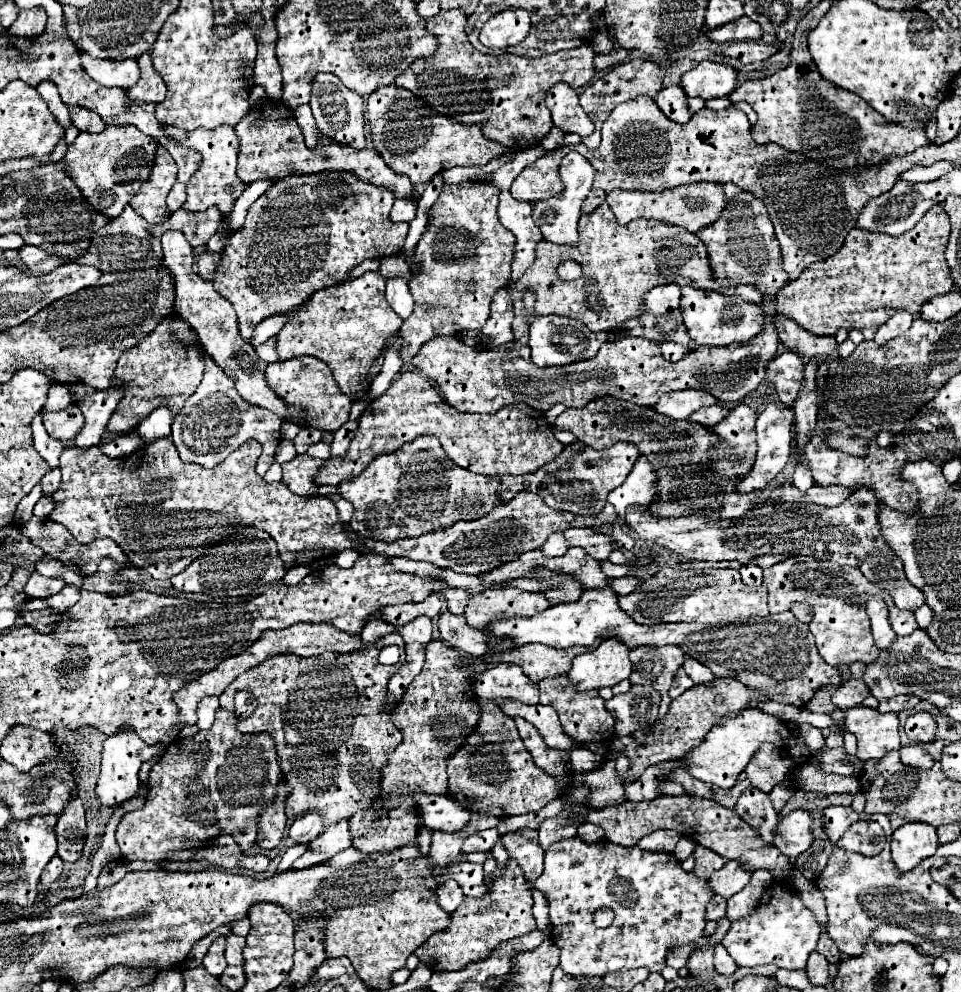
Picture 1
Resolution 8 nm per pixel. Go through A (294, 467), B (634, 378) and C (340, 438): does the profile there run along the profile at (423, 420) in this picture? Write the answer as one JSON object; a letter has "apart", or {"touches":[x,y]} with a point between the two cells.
{"A":{"touches":[317,474]},"B":{"touches":[467,411]},"C":{"touches":[348,444]}}

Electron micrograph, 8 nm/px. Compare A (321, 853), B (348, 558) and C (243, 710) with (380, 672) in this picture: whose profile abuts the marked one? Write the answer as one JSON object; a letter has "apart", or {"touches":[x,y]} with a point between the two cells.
{"A":{"touches":[337,821]},"B":"apart","C":{"touches":[251,696]}}

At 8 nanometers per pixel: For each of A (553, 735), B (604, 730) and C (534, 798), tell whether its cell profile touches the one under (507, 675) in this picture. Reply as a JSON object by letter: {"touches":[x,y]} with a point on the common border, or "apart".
{"A":{"touches":[518,700]},"B":{"touches":[538,692]},"C":{"touches":[489,701]}}

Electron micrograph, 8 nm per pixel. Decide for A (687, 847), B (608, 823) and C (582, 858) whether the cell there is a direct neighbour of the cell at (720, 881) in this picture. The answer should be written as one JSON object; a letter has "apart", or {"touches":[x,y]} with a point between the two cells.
{"A":"apart","B":{"touches":[740,863]},"C":{"touches":[710,887]}}

